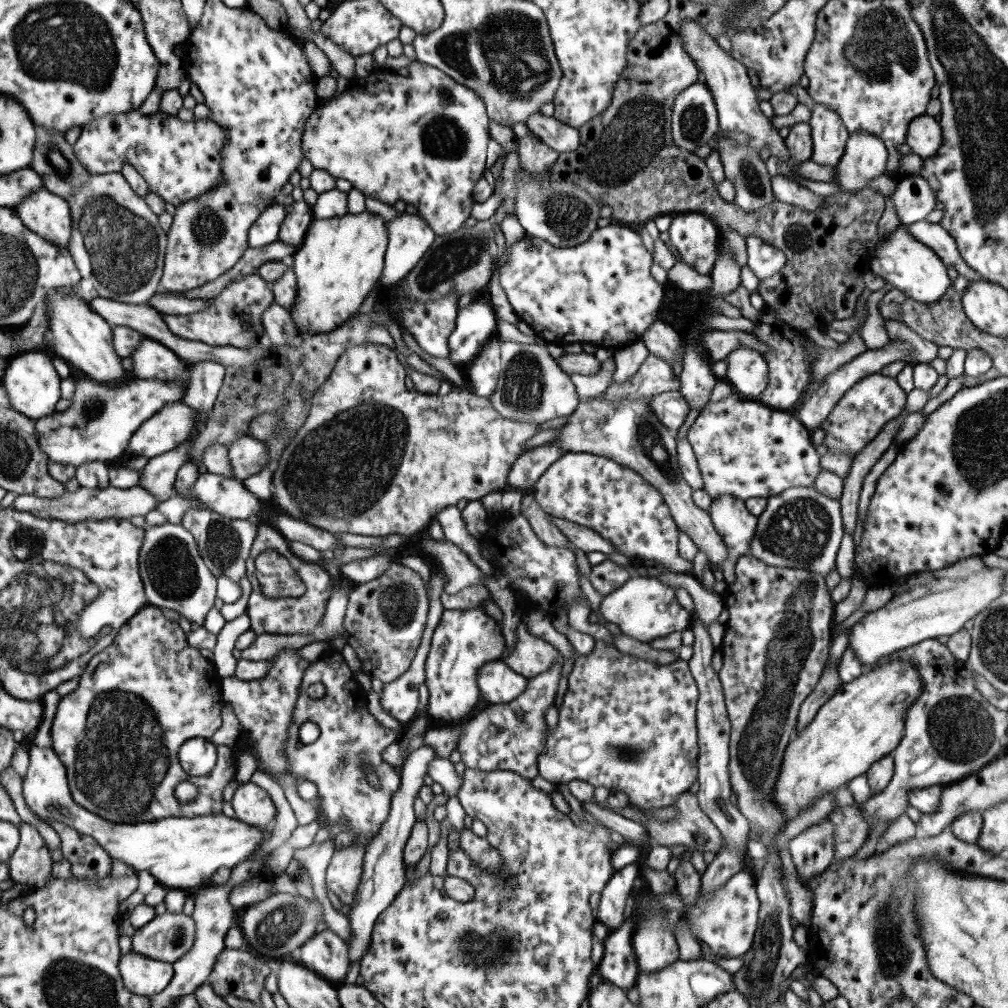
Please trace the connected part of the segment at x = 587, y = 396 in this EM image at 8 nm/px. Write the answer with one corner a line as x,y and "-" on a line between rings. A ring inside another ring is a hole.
608,357
605,361
600,362
600,366
601,369
591,376
568,374
571,382
574,384
578,402
583,403
595,399
612,383
614,371
613,357

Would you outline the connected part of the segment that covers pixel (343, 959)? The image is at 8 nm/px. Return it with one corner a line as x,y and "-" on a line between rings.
329,929
313,933
299,948
297,961
321,978
337,985
349,970
347,945

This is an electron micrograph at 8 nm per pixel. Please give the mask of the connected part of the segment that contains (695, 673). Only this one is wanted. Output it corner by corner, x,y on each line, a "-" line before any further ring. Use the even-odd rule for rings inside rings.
691,613
690,625
687,627
693,634
693,653
688,659
688,669
694,678
698,688
698,698
696,700
696,737
699,752
697,754
697,773
698,790
696,799
699,808
709,817
721,834
721,847
714,854
713,860
709,863
700,876
700,888
705,895
721,887
729,877
736,872
743,871
743,852
745,852
747,833
751,831
748,820
738,811
729,801
732,793
728,780
728,738
730,734
730,724
724,706
723,693
718,675
711,670
711,657
715,647
707,633
706,626
695,614

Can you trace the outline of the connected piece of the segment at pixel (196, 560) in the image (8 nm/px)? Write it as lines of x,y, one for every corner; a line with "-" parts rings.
169,523
145,527
137,564
147,604
160,610
175,610
193,627
201,627
216,598
216,578
205,567
195,539
187,530

